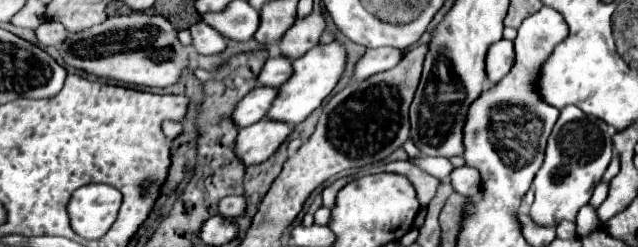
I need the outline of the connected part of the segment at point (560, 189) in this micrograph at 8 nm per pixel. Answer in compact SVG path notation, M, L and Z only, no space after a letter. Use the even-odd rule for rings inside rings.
M574 105L560 111L560 117L548 139L544 165L534 177L536 199L530 209L530 217L534 217L534 221L542 221L542 225L558 225L562 219L576 219L578 209L590 201L596 181L604 175L614 155L612 135L614 129L610 125L582 113Z

